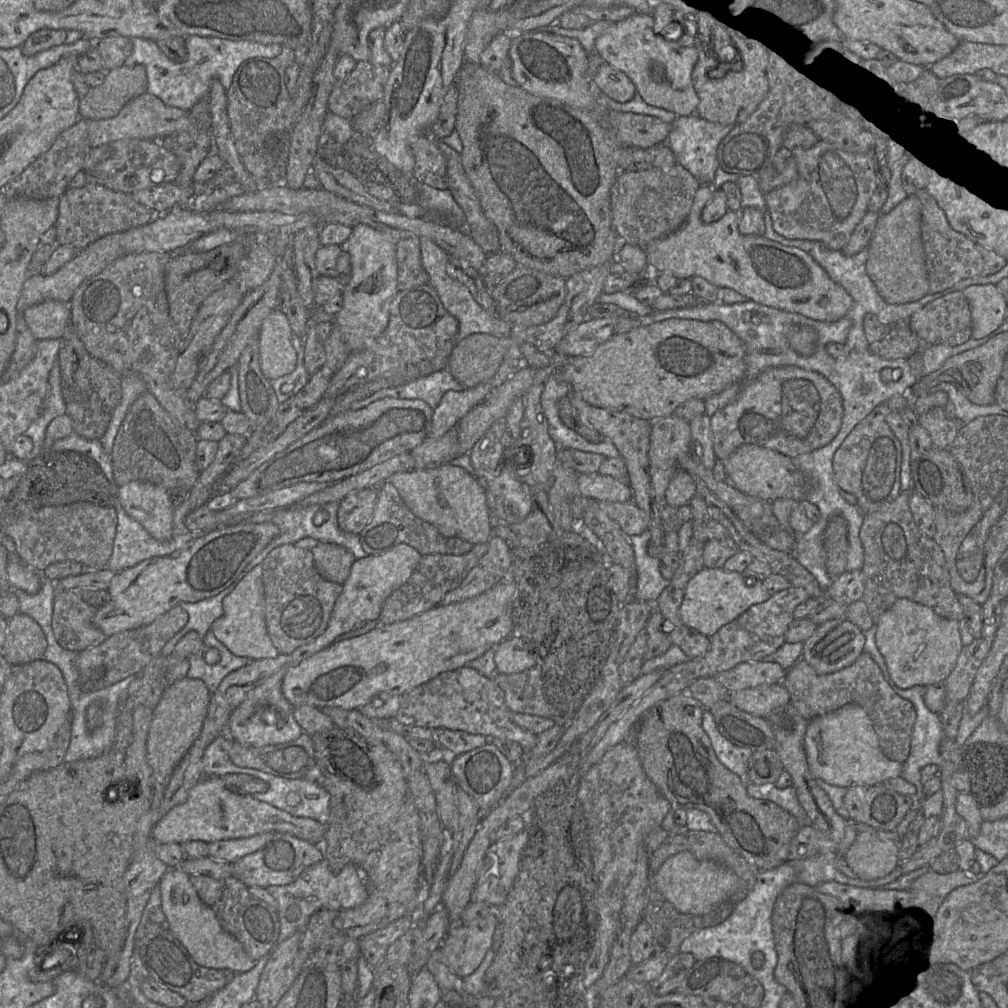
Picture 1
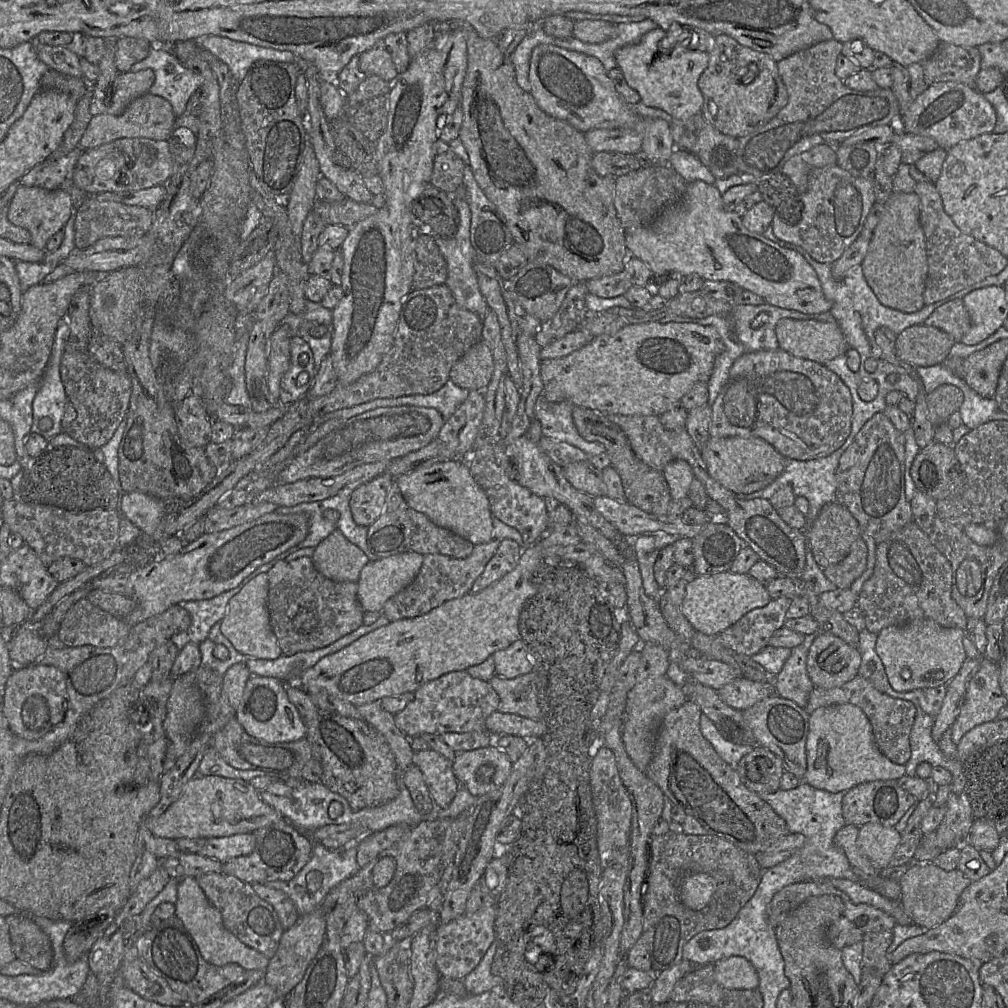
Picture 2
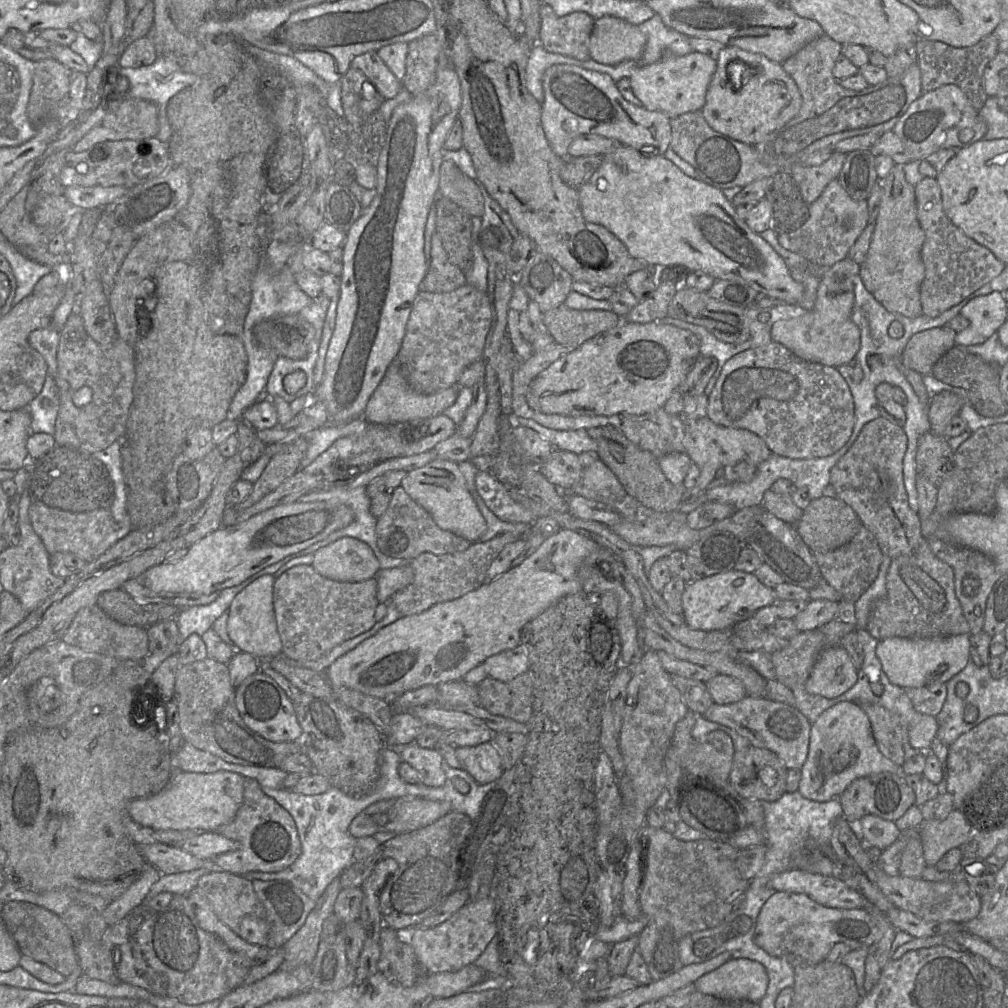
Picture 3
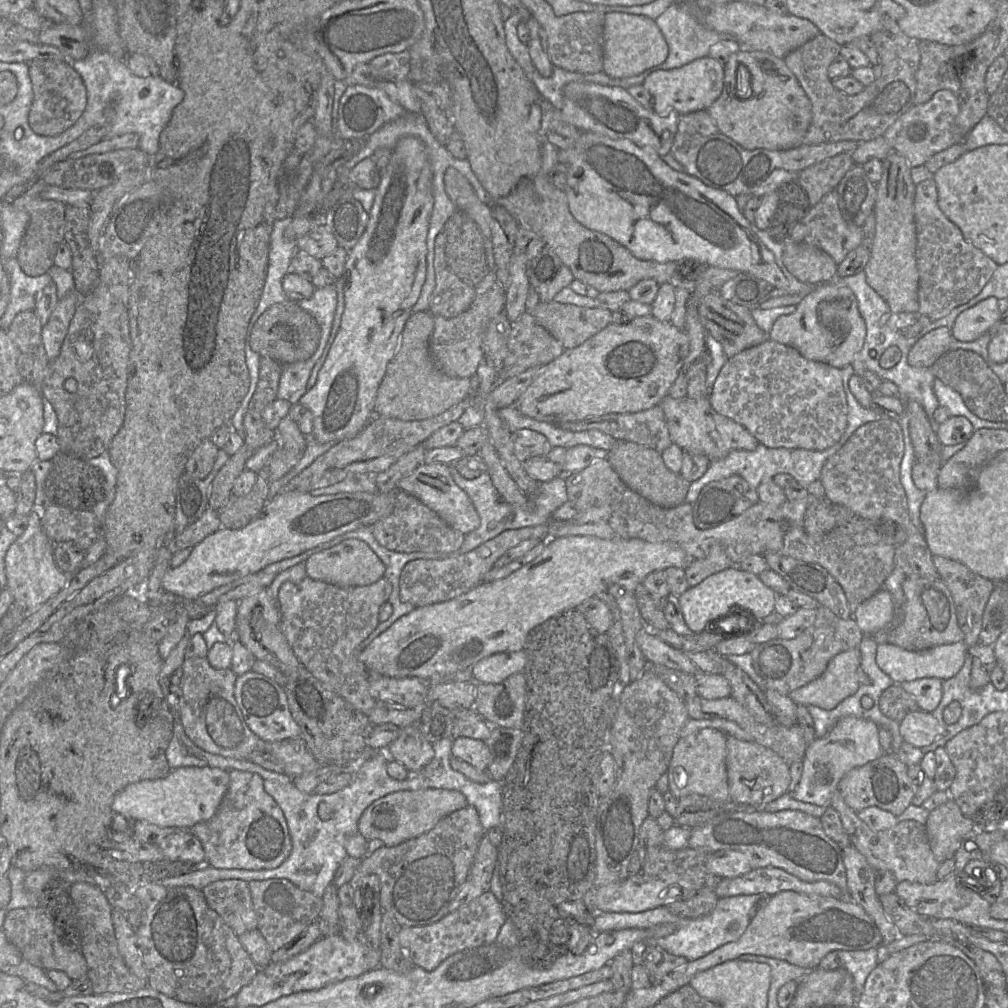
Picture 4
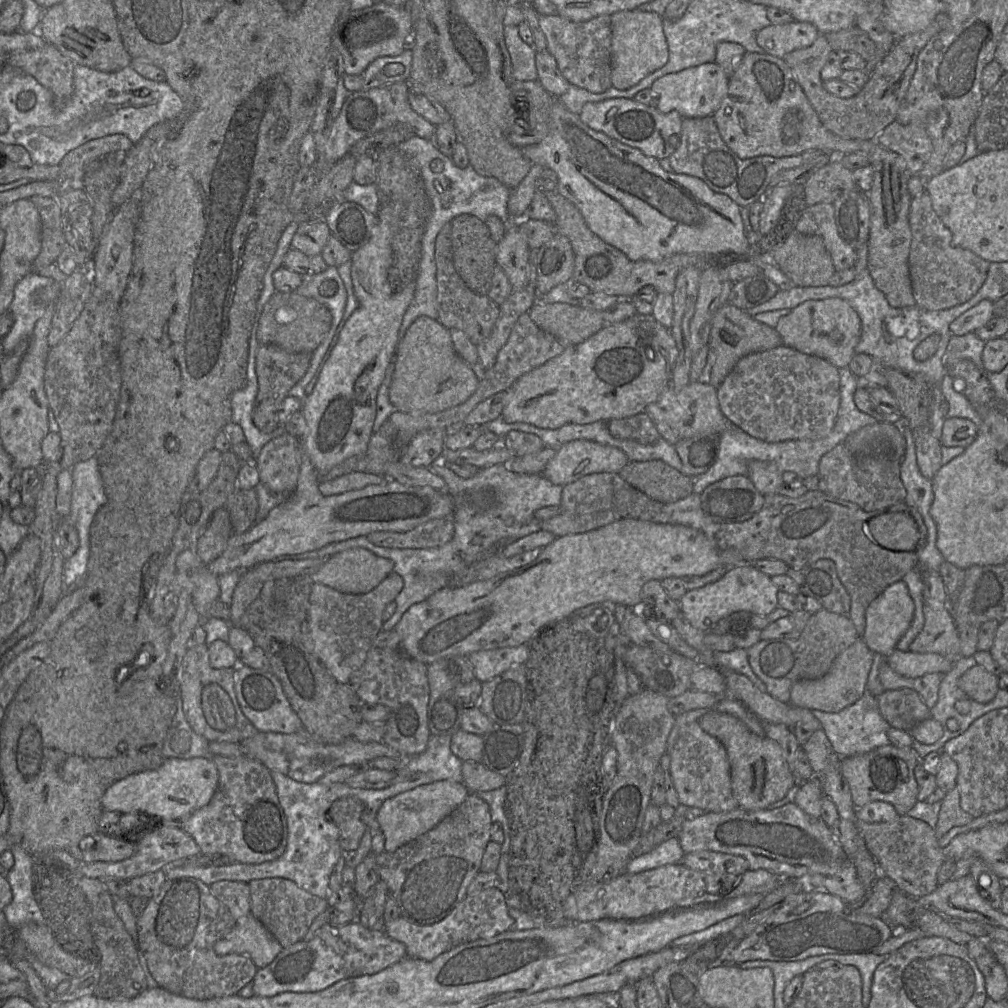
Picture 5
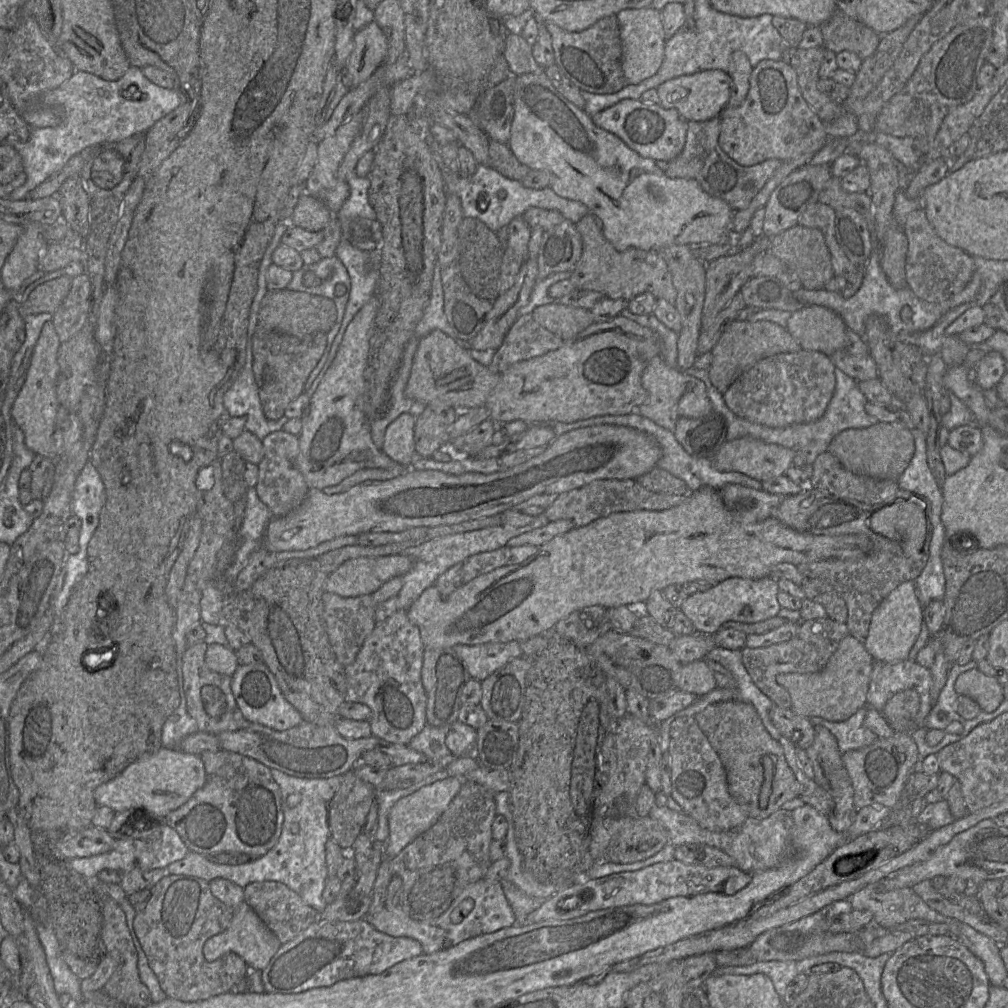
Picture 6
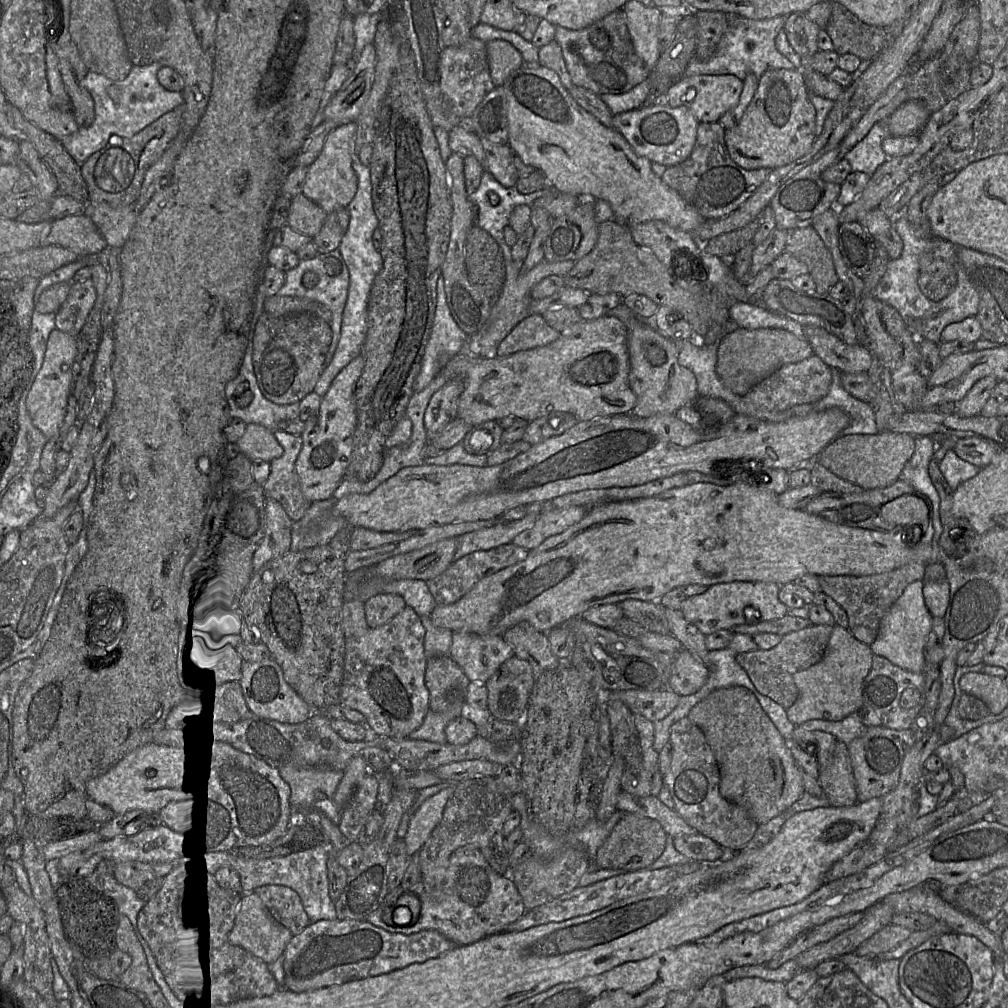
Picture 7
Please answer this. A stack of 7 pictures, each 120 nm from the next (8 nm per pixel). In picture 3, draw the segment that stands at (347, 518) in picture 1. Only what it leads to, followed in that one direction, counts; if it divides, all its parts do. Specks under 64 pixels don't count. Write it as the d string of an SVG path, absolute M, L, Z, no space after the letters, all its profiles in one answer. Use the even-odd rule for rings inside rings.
M403 470L389 471L375 477L366 486L366 493L370 498L370 511L376 518L386 510L392 491L400 486L401 480L407 472Z

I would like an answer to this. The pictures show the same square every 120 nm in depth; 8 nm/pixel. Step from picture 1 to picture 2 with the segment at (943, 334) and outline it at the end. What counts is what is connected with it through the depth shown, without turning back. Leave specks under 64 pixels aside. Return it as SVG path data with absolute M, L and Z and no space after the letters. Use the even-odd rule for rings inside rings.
M955 299L944 303L932 312L924 325L948 333L958 343L970 330L971 321L963 299Z

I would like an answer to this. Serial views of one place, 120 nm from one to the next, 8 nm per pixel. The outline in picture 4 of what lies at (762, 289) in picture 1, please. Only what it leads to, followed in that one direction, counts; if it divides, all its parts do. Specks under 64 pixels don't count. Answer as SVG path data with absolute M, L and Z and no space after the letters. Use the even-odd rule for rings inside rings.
M582 131L573 146L567 149L559 149L557 161L557 163L562 163L567 167L567 180L564 191L568 199L569 209L574 218L584 227L611 237L628 249L637 259L659 263L696 261L708 267L718 267L751 274L768 282L775 289L784 289L788 286L788 281L778 267L774 254L756 236L755 228L738 209L735 197L726 191L707 186L696 177L690 176L687 173L673 170L654 151L639 147L627 139L612 139L593 132Z

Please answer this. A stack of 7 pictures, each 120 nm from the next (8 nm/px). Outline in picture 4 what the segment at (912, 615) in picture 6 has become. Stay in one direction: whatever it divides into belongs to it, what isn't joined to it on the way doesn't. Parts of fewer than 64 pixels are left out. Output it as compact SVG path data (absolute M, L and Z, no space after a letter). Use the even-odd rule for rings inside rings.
M881 589L871 598L861 603L853 615L853 619L862 633L869 636L884 629L889 629L893 617L892 597L885 589Z

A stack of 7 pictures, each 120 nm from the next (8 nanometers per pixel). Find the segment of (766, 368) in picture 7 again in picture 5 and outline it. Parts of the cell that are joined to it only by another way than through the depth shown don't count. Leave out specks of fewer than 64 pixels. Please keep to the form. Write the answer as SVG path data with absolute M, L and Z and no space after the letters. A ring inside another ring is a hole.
M729 302L720 307L714 314L709 337L708 346L715 354L715 363L711 370L709 384L715 388L724 381L742 357L783 345L775 328L754 320L747 311L735 307Z

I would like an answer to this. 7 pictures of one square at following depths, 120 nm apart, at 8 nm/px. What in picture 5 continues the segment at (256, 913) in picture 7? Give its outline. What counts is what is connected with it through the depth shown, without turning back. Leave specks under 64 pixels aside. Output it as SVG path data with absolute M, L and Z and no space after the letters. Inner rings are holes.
M249 914L238 920L213 949L218 956L231 953L246 955L260 969L269 965L283 947L260 921Z

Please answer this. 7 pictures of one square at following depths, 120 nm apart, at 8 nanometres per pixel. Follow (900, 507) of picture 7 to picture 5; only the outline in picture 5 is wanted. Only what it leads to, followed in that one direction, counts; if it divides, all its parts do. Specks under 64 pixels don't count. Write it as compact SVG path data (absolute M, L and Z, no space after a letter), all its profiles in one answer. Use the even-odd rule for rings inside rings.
M888 512L866 522L866 531L881 547L891 551L912 551L919 540L913 517L903 512Z

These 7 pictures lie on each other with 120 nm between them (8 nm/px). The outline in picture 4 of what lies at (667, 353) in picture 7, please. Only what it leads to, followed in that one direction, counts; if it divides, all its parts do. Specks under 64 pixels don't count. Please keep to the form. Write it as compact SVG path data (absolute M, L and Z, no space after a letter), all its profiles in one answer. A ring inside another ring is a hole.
M666 395L658 404L661 407L673 444L683 451L706 455L711 462L724 458L733 450L752 451L759 442L744 427L718 414L710 405L709 397L674 399Z

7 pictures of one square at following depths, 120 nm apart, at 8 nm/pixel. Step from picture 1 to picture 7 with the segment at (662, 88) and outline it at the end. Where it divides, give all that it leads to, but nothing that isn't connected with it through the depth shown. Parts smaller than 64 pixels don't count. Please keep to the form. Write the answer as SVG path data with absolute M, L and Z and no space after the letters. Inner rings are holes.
M694 75L681 77L669 87L665 95L669 107L686 107L698 122L717 122L737 105L743 87L743 80L734 75Z

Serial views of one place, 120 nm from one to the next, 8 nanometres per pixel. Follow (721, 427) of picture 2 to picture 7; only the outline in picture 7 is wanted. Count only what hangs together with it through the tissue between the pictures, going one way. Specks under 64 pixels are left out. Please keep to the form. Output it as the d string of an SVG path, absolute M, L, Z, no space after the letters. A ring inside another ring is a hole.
M812 354L800 362L783 365L752 387L744 397L754 405L768 411L784 411L797 405L809 404L822 399L828 393L831 382L831 367L817 355Z

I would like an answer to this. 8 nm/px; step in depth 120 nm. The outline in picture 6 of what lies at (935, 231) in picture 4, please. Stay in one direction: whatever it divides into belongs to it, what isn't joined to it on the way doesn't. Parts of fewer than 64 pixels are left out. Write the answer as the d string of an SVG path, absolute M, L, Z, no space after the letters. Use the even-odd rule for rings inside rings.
M923 208L914 210L907 216L903 230L908 239L906 281L913 293L929 303L945 302L960 293L973 276L973 257L941 239Z

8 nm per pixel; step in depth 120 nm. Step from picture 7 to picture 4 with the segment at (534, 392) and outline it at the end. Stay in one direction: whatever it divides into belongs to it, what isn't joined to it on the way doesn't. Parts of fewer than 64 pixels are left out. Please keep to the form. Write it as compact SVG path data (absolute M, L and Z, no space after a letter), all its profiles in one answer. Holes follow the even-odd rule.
M429 311L413 313L407 320L398 349L377 390L374 416L404 421L424 420L443 413L474 392L474 377L448 377L435 366L429 353L429 339L433 329L434 318ZM641 316L628 323L609 324L581 345L563 353L541 366L539 374L520 395L514 406L521 414L550 424L581 421L606 414L635 413L657 406L668 395L670 387L682 372L689 352L689 338L684 330L671 322Z

